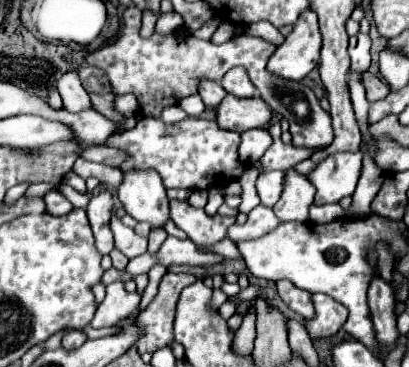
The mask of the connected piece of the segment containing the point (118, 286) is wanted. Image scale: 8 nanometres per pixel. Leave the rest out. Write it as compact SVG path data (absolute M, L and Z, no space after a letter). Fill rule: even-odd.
M122 282L108 284L106 286L106 298L98 306L96 316L90 322L90 326L94 326L94 328L116 326L118 322L134 316L136 310L138 310L138 306L140 306L140 294L138 292L126 294Z

